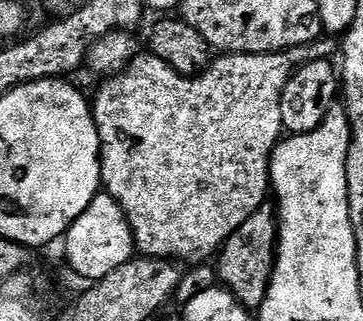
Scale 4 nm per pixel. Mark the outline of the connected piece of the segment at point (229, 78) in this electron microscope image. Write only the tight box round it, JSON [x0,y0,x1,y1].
[92,36,340,260]

